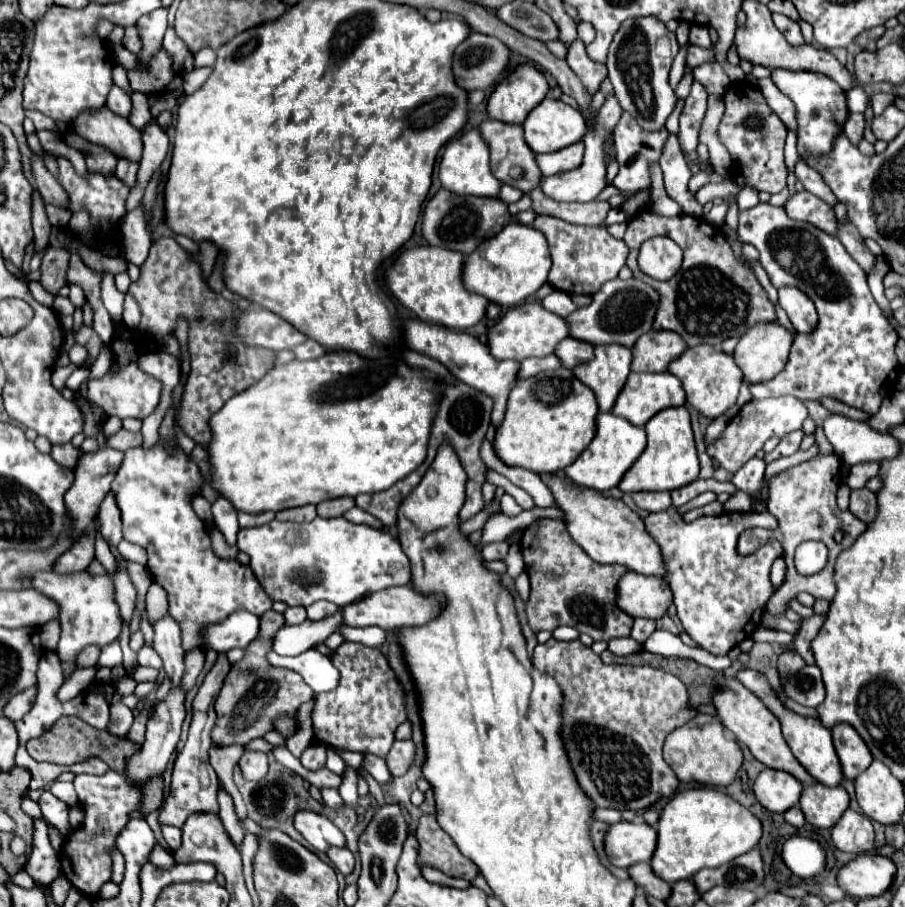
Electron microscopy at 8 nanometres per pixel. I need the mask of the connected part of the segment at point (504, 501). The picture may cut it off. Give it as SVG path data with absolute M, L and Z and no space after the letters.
M503 494L503 498L501 498L501 510L503 510L505 516L517 516L523 508L509 494Z

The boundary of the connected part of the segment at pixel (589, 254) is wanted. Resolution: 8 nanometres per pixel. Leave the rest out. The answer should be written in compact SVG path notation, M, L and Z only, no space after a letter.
M537 216L533 226L541 230L551 246L551 258L553 266L549 272L549 284L555 290L561 290L565 294L587 294L593 296L599 292L599 288L617 278L619 270L625 266L629 248L623 240L613 238L607 228L589 228L589 226L575 226L567 224L561 218L555 216Z

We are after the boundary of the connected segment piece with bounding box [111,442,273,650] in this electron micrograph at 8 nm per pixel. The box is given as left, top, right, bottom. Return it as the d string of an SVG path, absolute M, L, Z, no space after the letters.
M157 442L157 446L151 450L143 450L141 446L127 450L125 460L111 484L111 490L115 492L115 500L123 518L123 538L147 550L149 556L147 568L153 574L153 580L161 584L169 594L169 614L181 626L185 650L205 646L201 638L201 628L205 624L221 622L227 618L227 614L235 610L251 610L255 616L261 616L267 610L271 610L273 604L271 598L259 586L249 566L241 566L237 560L221 560L213 554L205 524L197 518L197 514L191 508L191 494L199 494L201 482L203 480L197 464L191 462L183 450L177 450L175 454L167 454L161 442Z

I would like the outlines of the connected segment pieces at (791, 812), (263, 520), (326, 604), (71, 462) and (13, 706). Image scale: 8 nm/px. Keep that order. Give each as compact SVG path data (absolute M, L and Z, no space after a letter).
M797 804L797 806L793 806L793 808L789 808L783 816L785 816L785 820L787 820L789 824L793 824L795 828L801 828L801 826L805 824L805 816L803 816L803 812L801 812L799 804Z
M239 512L239 528L253 528L263 526L275 518L275 512L263 512L263 514L245 514Z
M321 600L321 602L315 602L311 606L307 606L307 618L309 620L323 620L331 614L335 614L338 610L338 606L331 604L331 602L326 600Z
M55 444L51 448L51 456L57 464L61 466L67 466L67 468L73 468L77 464L77 448L73 444Z
M31 690L19 692L17 696L13 696L7 702L7 706L3 708L3 716L9 718L9 720L13 720L13 722L17 722L19 718L23 718L31 710L33 702L35 702L35 692L31 692Z

